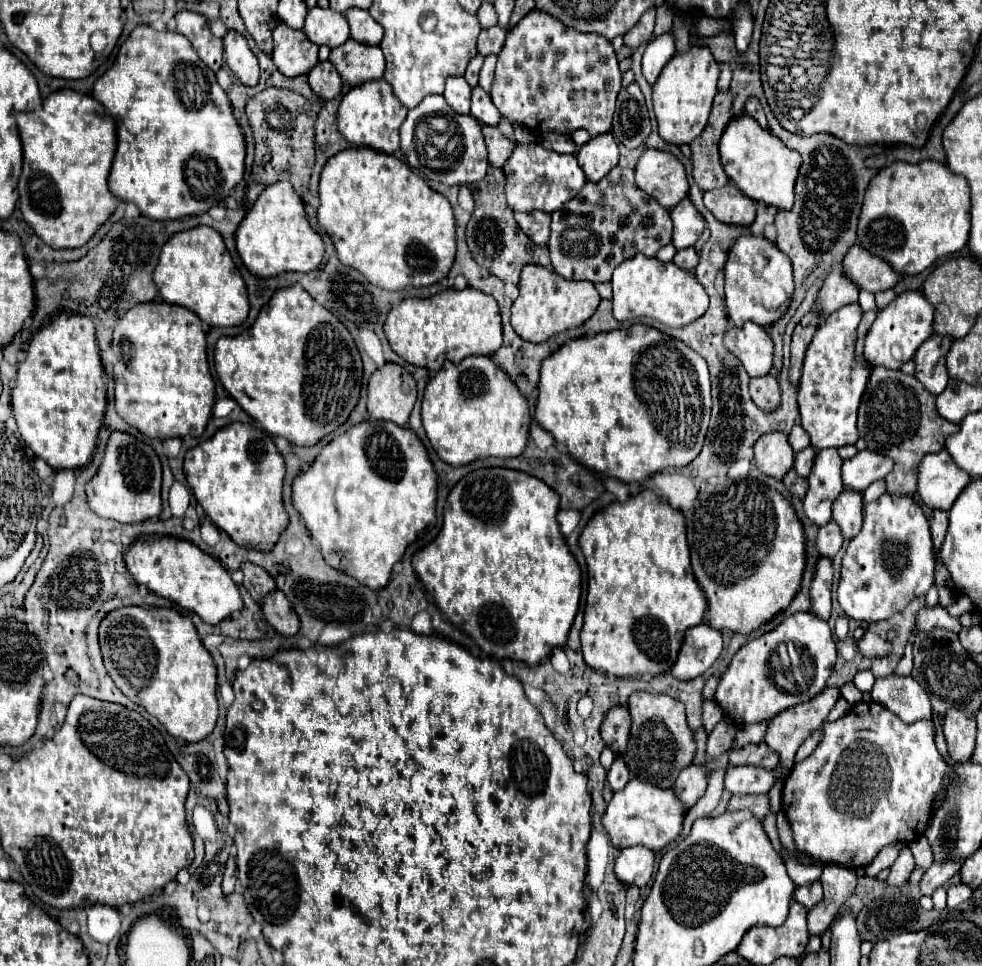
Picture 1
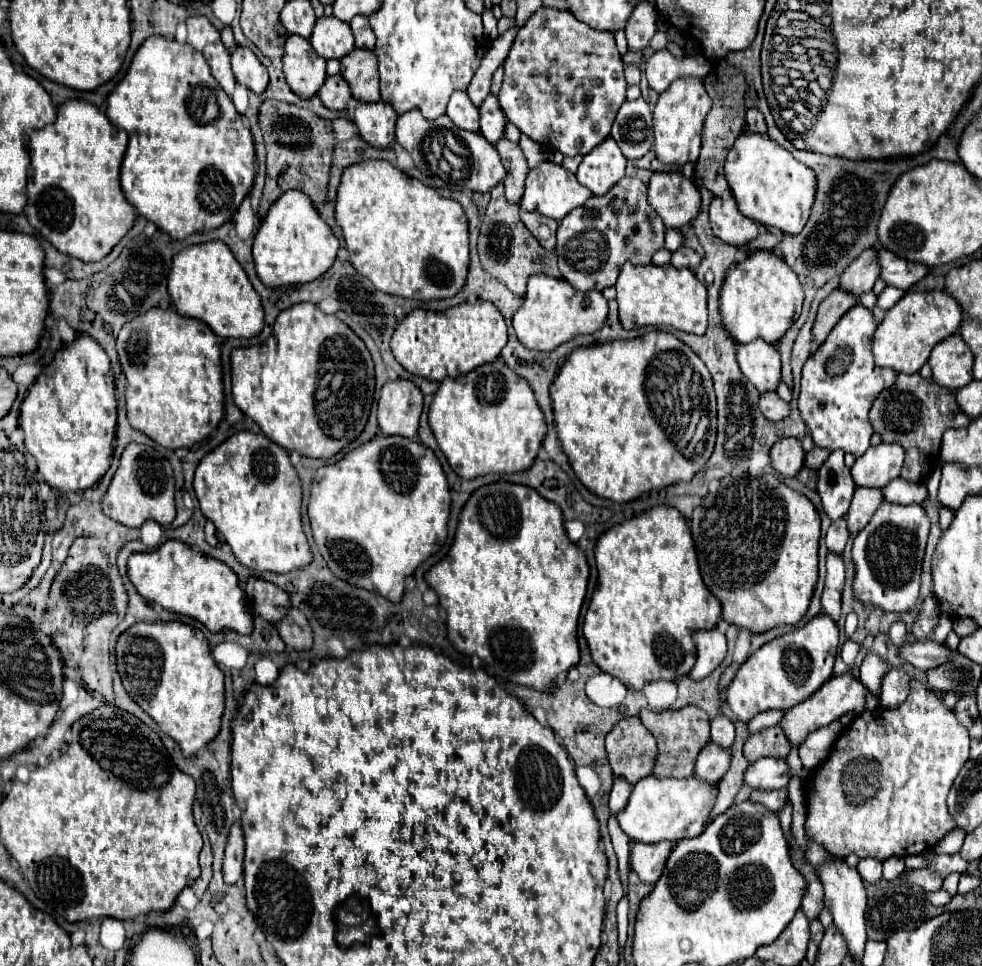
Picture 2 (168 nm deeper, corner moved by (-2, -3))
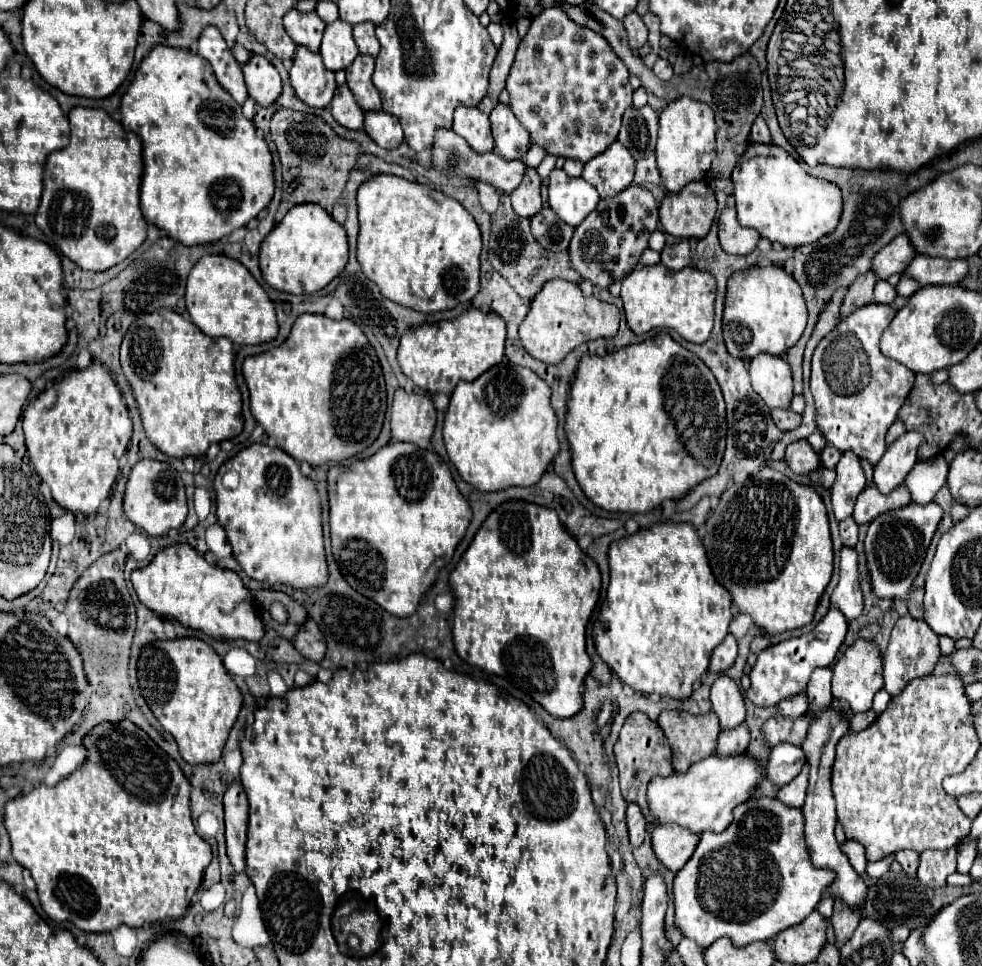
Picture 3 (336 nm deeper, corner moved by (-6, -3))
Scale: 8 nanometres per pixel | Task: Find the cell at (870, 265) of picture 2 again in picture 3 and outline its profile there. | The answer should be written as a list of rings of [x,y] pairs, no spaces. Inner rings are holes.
[[[899,234],[875,254],[875,258],[871,260],[871,272],[879,280],[887,280],[891,274],[903,272],[903,268],[907,268],[913,258],[915,250],[911,248],[911,242],[907,242],[907,236]]]

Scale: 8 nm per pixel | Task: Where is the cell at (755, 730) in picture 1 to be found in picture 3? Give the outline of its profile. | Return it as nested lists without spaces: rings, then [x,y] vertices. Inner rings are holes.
[[[799,694],[799,696],[793,696],[793,698],[787,698],[787,700],[781,700],[779,702],[779,714],[781,716],[791,716],[791,718],[799,718],[803,712],[807,710],[807,698],[805,694]]]

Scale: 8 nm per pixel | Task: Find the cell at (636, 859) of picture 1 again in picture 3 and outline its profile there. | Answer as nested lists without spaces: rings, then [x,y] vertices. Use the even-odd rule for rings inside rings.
[[[661,824],[651,830],[651,846],[657,860],[671,872],[683,868],[683,864],[691,858],[699,836],[679,828],[677,824]]]

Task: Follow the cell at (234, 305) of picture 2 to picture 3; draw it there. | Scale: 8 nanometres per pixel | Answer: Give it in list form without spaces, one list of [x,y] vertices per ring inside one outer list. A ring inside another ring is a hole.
[[[207,254],[191,268],[185,286],[185,308],[207,336],[225,336],[241,346],[269,342],[277,336],[277,318],[269,296],[239,260],[225,254]]]

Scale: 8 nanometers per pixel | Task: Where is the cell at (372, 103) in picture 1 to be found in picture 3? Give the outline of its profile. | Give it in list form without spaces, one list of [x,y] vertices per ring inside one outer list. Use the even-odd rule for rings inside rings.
[[[379,110],[379,112],[365,112],[365,132],[371,140],[381,148],[397,148],[403,142],[403,130],[395,116]]]

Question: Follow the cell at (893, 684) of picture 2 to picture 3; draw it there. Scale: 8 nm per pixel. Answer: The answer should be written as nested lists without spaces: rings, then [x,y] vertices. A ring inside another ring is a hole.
[[[903,616],[897,620],[891,642],[887,646],[887,652],[883,656],[883,678],[885,678],[885,690],[895,698],[909,680],[917,678],[919,674],[931,674],[933,666],[937,664],[941,652],[939,652],[939,636],[927,626],[925,620],[915,620],[911,616]]]

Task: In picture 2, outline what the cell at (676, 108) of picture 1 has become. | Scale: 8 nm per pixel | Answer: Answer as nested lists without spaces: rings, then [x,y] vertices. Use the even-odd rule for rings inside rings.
[[[679,78],[675,80],[657,100],[653,108],[653,132],[655,132],[655,156],[663,164],[683,166],[687,162],[697,162],[701,150],[701,128],[703,120],[711,108],[711,98],[699,78]]]

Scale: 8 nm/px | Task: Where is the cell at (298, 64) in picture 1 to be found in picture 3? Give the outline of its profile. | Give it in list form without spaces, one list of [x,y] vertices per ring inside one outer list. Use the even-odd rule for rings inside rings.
[[[297,46],[293,68],[291,68],[291,86],[295,94],[313,108],[327,108],[333,92],[337,88],[335,76],[331,70],[327,70],[321,62],[321,56]]]

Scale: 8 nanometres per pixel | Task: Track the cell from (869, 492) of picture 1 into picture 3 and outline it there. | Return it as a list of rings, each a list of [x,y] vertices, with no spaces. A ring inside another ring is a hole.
[[[937,456],[935,460],[917,462],[913,470],[907,474],[903,486],[911,494],[911,502],[927,504],[935,498],[939,488],[945,484],[949,464],[943,460],[943,456]]]

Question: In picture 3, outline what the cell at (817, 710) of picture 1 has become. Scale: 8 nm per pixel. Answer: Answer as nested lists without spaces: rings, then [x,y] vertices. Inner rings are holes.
[[[858,639],[843,654],[843,658],[833,668],[833,698],[845,702],[853,712],[871,710],[873,696],[883,688],[883,668],[881,668],[881,652],[874,640]]]

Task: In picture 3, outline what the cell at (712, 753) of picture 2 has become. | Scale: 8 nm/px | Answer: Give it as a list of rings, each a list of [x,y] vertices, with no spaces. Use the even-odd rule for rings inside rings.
[[[741,724],[739,728],[733,730],[723,730],[719,734],[717,746],[715,746],[715,756],[719,758],[729,758],[729,756],[739,756],[745,752],[749,744],[749,730],[745,724]]]

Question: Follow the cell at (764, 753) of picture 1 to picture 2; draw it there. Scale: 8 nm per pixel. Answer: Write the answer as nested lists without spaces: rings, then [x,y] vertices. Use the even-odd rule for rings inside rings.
[[[779,726],[763,728],[761,732],[751,734],[743,746],[743,754],[749,762],[755,762],[765,756],[785,758],[789,750],[791,750],[791,744]]]

